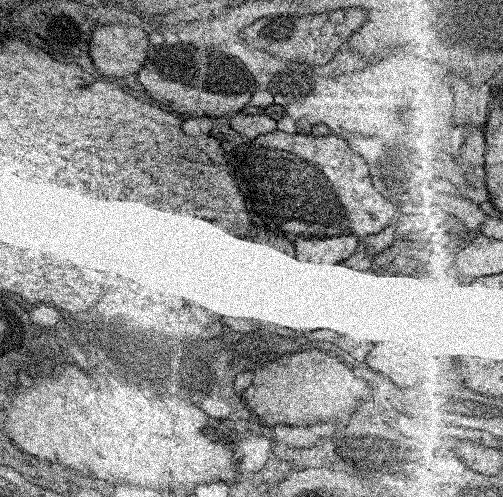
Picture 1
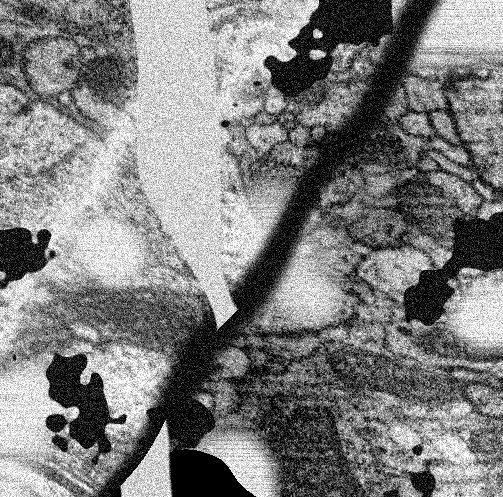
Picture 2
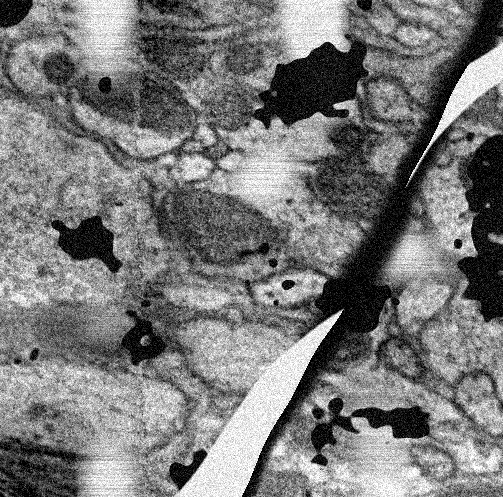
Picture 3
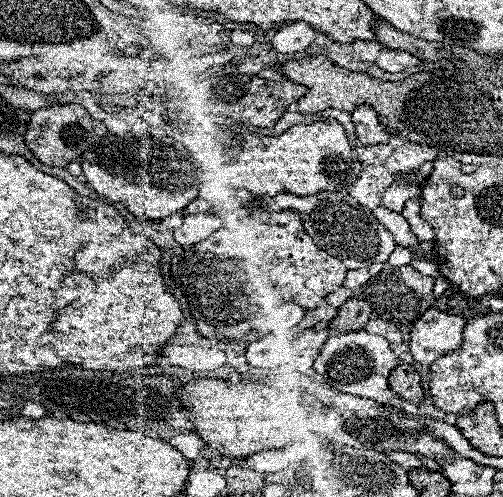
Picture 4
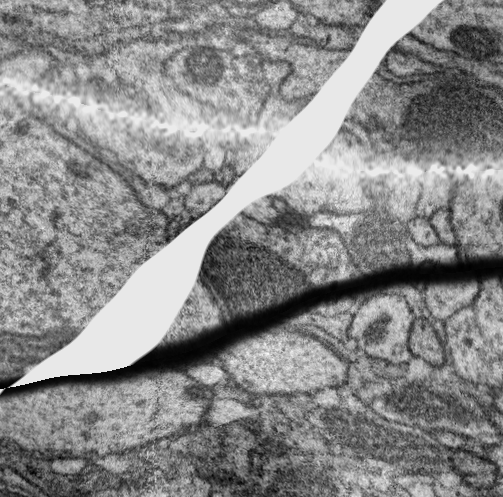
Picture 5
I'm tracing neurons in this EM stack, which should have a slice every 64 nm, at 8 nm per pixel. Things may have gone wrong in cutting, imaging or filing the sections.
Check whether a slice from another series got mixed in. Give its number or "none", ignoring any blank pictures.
none

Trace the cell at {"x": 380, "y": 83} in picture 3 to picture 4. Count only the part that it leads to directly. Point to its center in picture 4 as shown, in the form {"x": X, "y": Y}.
{"x": 369, "y": 131}

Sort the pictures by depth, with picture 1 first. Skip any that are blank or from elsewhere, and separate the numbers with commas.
1, 2, 5, 4, 3

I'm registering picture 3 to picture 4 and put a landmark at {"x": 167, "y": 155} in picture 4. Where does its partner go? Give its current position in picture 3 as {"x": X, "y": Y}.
{"x": 161, "y": 97}

